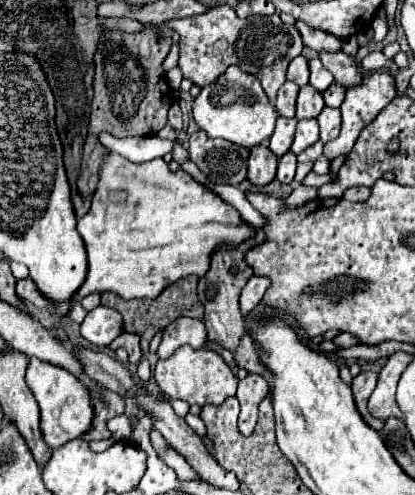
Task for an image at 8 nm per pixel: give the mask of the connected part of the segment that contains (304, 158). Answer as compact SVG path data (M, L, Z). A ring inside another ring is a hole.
M315 142L313 146L309 146L307 150L303 150L303 152L297 156L297 160L299 160L299 164L297 164L297 174L295 174L295 180L297 180L297 182L301 182L301 180L311 172L313 162L321 156L321 152L323 152L323 142Z

